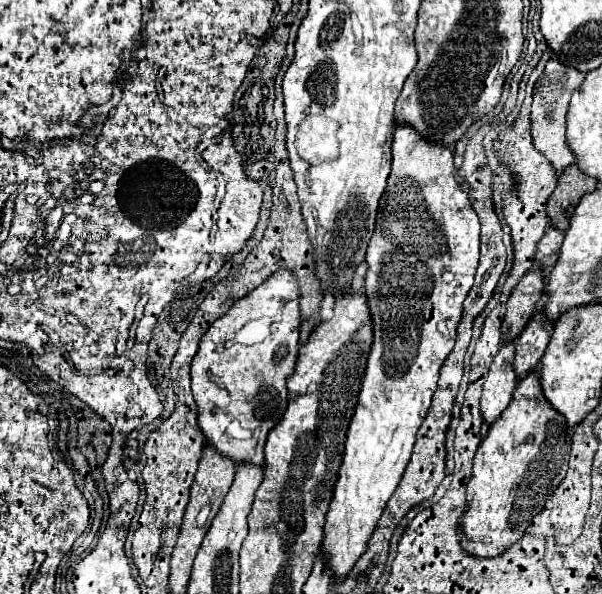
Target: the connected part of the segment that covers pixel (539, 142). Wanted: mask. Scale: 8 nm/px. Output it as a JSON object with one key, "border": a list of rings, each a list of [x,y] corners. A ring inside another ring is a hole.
{"border":[[[549,60],[545,66],[545,72],[539,76],[535,84],[535,96],[533,96],[533,106],[531,106],[531,136],[535,148],[547,156],[547,160],[555,166],[555,170],[563,170],[565,166],[573,164],[573,152],[569,152],[567,140],[565,140],[565,116],[567,116],[567,106],[571,100],[571,94],[583,84],[585,74],[577,72],[575,68],[563,66],[559,60]]]}

